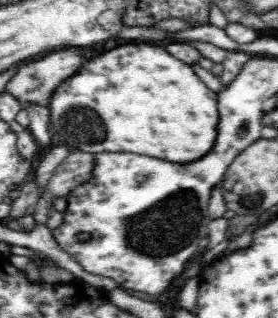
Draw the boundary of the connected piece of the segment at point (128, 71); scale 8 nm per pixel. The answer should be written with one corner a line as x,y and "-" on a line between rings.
149,44
147,46
127,46
127,48
119,48
119,50
107,52
107,54
99,56
99,58
91,58
81,70
77,70
73,76
63,80
50,94
46,107
49,109
49,128
54,139
63,140
70,151
83,151
94,154
131,152
131,154
145,154
145,156
153,156
153,158
165,158
165,160
171,160
171,162
191,162
191,160
201,158
203,154
207,154
211,150
211,146
215,142
217,120
219,120
217,118
218,93
211,90
202,80
199,80
195,73
191,72
189,66
189,63
185,64
180,58
169,53
165,46
157,44
155,46
149,46

